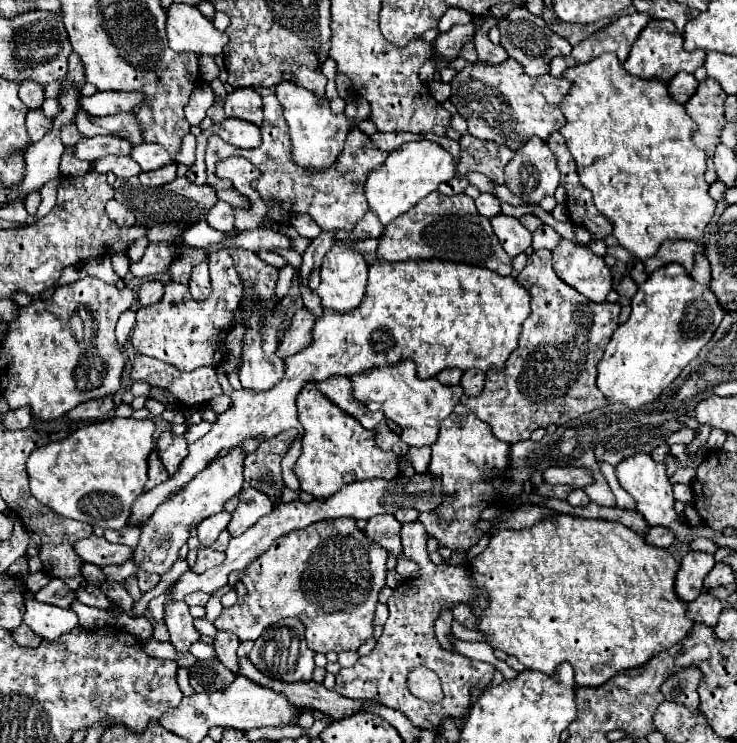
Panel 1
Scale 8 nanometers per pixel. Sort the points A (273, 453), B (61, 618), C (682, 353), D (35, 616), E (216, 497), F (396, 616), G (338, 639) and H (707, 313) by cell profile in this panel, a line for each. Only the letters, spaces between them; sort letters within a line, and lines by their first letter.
A
B D
C H
E
F
G

